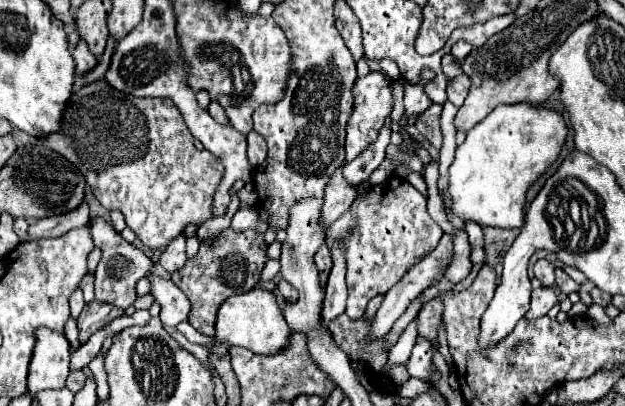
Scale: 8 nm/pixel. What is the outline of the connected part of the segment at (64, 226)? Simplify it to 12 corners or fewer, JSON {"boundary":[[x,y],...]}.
{"boundary":[[88,203],[74,213],[32,221],[28,237],[58,237],[90,221]]}

